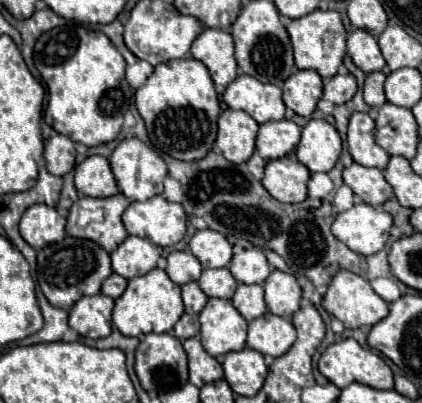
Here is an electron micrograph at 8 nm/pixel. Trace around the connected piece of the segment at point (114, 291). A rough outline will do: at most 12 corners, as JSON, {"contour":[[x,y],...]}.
{"contour":[[113,273],[105,279],[101,293],[117,299],[123,295],[127,281]]}

